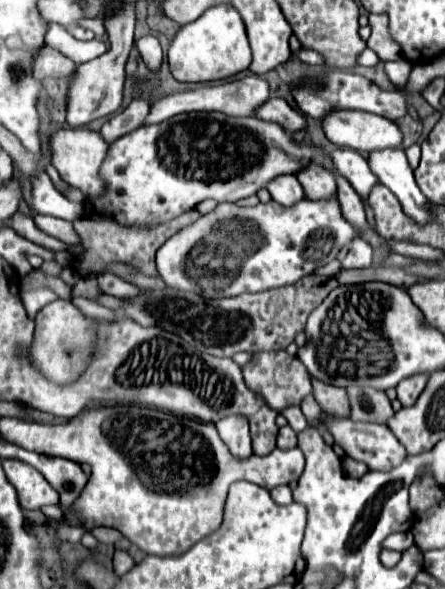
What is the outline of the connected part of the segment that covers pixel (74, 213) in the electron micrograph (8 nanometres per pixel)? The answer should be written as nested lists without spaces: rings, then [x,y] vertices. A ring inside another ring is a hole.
[[[37,174],[35,186],[31,188],[29,208],[69,222],[83,216],[83,202],[69,202],[61,192],[55,192],[55,186],[47,174]]]

